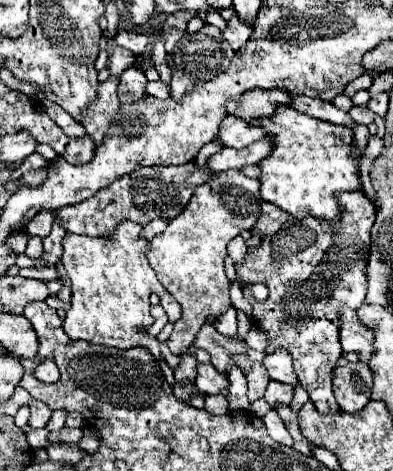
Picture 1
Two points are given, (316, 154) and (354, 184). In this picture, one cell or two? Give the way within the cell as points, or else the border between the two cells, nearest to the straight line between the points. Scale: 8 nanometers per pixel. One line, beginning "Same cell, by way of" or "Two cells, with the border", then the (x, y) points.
Same cell, by way of (321, 160), (341, 166)

